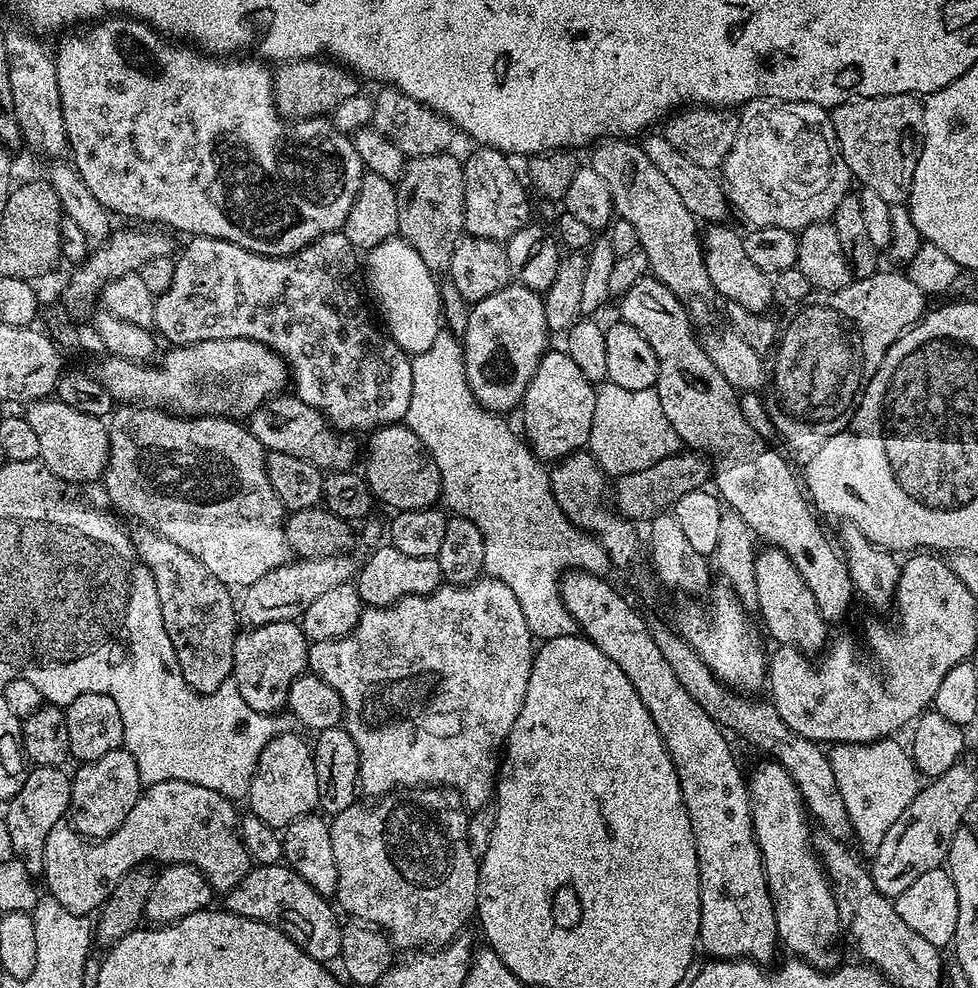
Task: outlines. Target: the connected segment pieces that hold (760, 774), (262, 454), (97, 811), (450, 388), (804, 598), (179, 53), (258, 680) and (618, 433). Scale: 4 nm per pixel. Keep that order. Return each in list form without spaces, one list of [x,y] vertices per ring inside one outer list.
[[[764,762],[747,777],[750,814],[752,815],[752,837],[760,851],[764,863],[764,873],[768,889],[772,895],[776,934],[779,941],[789,948],[793,957],[806,961],[810,966],[821,970],[831,970],[841,963],[839,944],[842,944],[842,933],[838,922],[838,906],[834,902],[832,884],[824,872],[824,865],[812,849],[812,832],[810,817],[800,797],[798,786],[790,778],[790,774],[778,763]]]
[[[120,406],[113,411],[110,417],[110,427],[108,428],[110,438],[110,450],[108,451],[108,464],[104,467],[102,485],[104,492],[108,495],[108,500],[124,516],[137,516],[139,523],[145,528],[152,528],[162,538],[168,538],[174,542],[174,546],[182,546],[186,554],[194,554],[218,582],[231,586],[236,590],[249,588],[258,578],[264,574],[270,574],[278,566],[289,563],[290,549],[288,539],[284,533],[284,522],[286,519],[286,509],[274,494],[274,486],[270,486],[270,478],[266,474],[266,449],[254,434],[243,423],[235,422],[230,418],[218,416],[177,416],[173,413],[163,411],[159,408],[147,406]]]
[[[121,746],[110,750],[110,754],[102,754],[97,760],[83,761],[77,768],[80,769],[70,776],[72,789],[66,819],[79,836],[101,840],[114,834],[114,830],[126,822],[126,814],[130,814],[134,802],[138,802],[142,791],[138,762],[134,762],[133,752]]]
[[[442,330],[430,349],[415,353],[411,361],[410,410],[406,410],[403,423],[421,439],[437,464],[443,503],[448,503],[455,515],[466,517],[482,530],[486,546],[484,572],[491,579],[504,582],[514,598],[518,598],[518,606],[522,606],[522,614],[526,614],[526,626],[530,626],[533,637],[545,641],[577,635],[574,618],[560,597],[560,578],[569,570],[604,576],[610,568],[604,547],[597,537],[575,528],[566,514],[562,514],[552,493],[549,469],[536,459],[532,449],[517,433],[517,437],[512,433],[511,426],[504,421],[507,419],[485,411],[474,398],[466,382],[463,345],[453,333]]]
[[[765,547],[763,550],[757,551],[756,563],[754,582],[758,582],[760,587],[758,590],[758,616],[764,619],[763,627],[766,632],[766,627],[768,627],[768,632],[776,639],[777,645],[796,648],[805,654],[813,654],[812,652],[816,651],[819,653],[829,643],[830,635],[828,636],[827,630],[824,629],[826,621],[820,615],[818,602],[814,602],[814,594],[810,594],[810,590],[805,586],[802,574],[798,574],[798,570],[792,565],[790,558],[786,558],[786,554],[782,554],[776,548]]]
[[[122,16],[105,18],[68,35],[54,48],[58,94],[62,98],[62,118],[66,122],[68,135],[68,152],[82,182],[109,213],[129,216],[132,222],[153,220],[156,223],[153,225],[177,228],[180,232],[188,232],[189,237],[209,236],[234,242],[259,256],[295,256],[315,240],[343,229],[365,174],[362,158],[358,158],[355,143],[340,132],[331,119],[293,119],[289,122],[281,116],[276,111],[276,100],[272,96],[272,72],[267,63],[256,58],[217,58],[192,46],[177,46],[148,24]]]
[[[295,620],[286,622],[270,622],[266,626],[248,628],[241,631],[234,642],[234,662],[231,679],[238,686],[238,694],[246,698],[246,706],[265,714],[276,714],[288,703],[290,686],[300,676],[305,675],[308,668],[308,645],[310,641],[304,635],[304,629]]]
[[[604,382],[599,385],[594,406],[594,422],[590,426],[590,438],[587,447],[596,460],[597,465],[609,477],[625,476],[634,470],[642,470],[662,458],[673,455],[677,451],[676,431],[670,426],[666,414],[662,414],[662,402],[655,388],[646,390],[622,390],[622,386]]]

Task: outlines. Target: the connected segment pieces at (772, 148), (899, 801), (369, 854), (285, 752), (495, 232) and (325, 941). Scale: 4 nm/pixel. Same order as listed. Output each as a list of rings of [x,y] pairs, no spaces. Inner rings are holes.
[[[765,98],[762,100],[751,100],[748,104],[743,105],[739,109],[738,115],[740,117],[738,138],[734,138],[734,146],[722,165],[722,173],[724,172],[724,176],[722,175],[724,192],[728,195],[728,203],[734,209],[735,215],[737,212],[748,223],[748,226],[752,228],[778,226],[782,230],[790,230],[794,233],[799,233],[801,228],[817,224],[823,220],[831,221],[838,202],[842,202],[842,198],[849,195],[850,188],[848,188],[848,183],[853,183],[854,177],[840,153],[829,109],[817,104],[811,104],[810,102],[802,102],[801,100],[770,100]]]
[[[899,739],[875,740],[869,744],[838,744],[831,749],[830,759],[834,778],[838,778],[838,790],[842,790],[842,802],[846,802],[846,814],[852,823],[855,843],[867,850],[874,850],[878,842],[894,826],[902,810],[914,802],[921,790],[922,777],[916,770],[909,749],[899,744]]]
[[[417,786],[414,788],[401,788],[395,792],[389,792],[375,801],[376,804],[369,812],[360,812],[359,803],[351,804],[346,810],[331,817],[328,829],[330,830],[330,842],[334,846],[334,862],[338,862],[338,890],[334,900],[341,909],[349,912],[349,917],[363,922],[369,926],[375,926],[392,941],[397,949],[404,950],[431,950],[437,946],[451,944],[461,935],[464,923],[476,916],[476,899],[478,898],[478,886],[480,885],[480,866],[478,858],[470,850],[468,841],[469,809],[465,808],[460,800],[460,795],[452,788],[443,786]]]
[[[292,730],[281,731],[262,750],[256,773],[252,775],[246,797],[251,815],[262,818],[266,826],[283,830],[290,822],[315,813],[320,802],[318,774],[314,774],[314,758],[309,741],[295,736]]]
[[[476,146],[473,149],[473,152],[468,157],[465,155],[462,160],[464,166],[464,231],[469,236],[507,242],[533,219],[532,204],[528,201],[529,189],[521,173],[519,176],[512,169],[513,161],[505,153],[498,151],[497,148],[483,146]]]
[[[281,862],[278,864],[256,864],[223,897],[223,907],[235,916],[266,922],[286,934],[310,958],[321,962],[335,961],[340,955],[342,946],[342,920],[336,917],[337,909],[330,903],[329,897],[318,894],[314,886],[307,884],[294,869]]]

